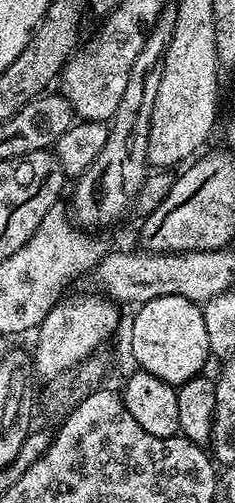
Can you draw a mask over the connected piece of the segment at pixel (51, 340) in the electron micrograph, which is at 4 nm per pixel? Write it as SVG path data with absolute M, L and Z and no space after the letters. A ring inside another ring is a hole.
M98 297L75 298L72 302L61 300L47 313L45 320L39 323L37 333L34 335L34 337L36 336L35 350L33 349L33 370L38 377L40 374L43 380L50 380L67 373L68 370L73 369L77 364L81 364L81 360L85 360L91 354L96 353L102 347L99 345L118 328L120 307L106 297Z

